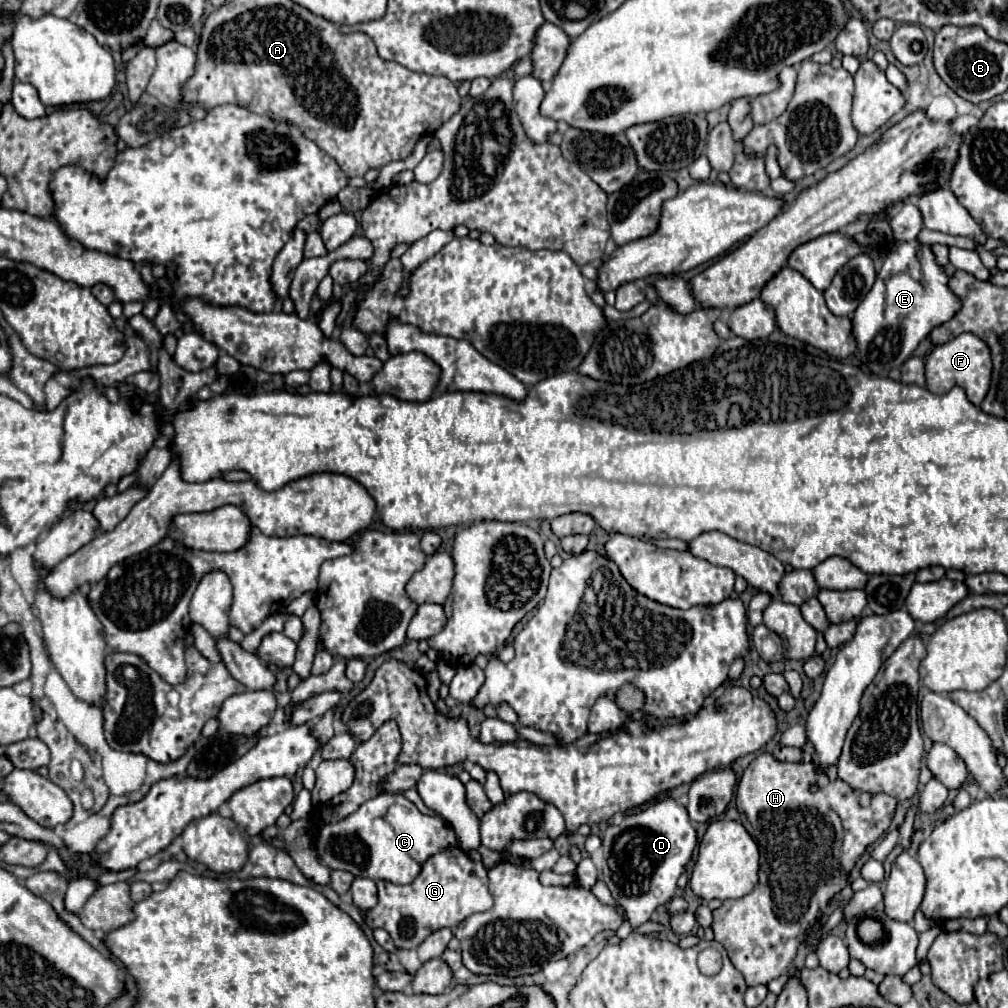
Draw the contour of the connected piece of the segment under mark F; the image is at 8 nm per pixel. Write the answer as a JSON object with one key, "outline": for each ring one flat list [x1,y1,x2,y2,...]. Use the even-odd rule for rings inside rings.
{"outline":[[962,333,960,337,934,347,926,357,926,389,936,395,948,393,954,385,960,385,966,391,966,397,974,405,980,405,990,387,990,375,992,375,992,361,988,345,972,333]]}

